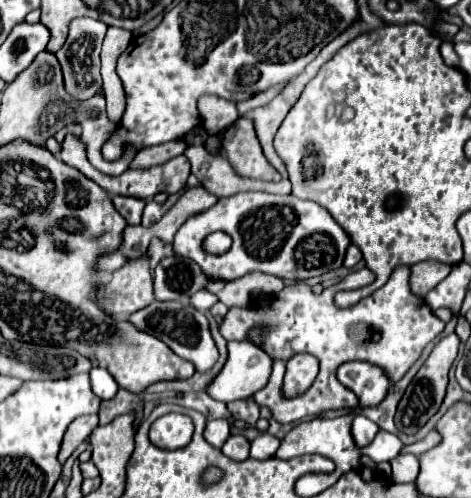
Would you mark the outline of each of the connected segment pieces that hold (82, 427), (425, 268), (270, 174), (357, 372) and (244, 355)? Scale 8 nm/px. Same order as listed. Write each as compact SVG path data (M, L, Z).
M83 415L76 418L66 434L64 434L64 440L62 440L62 448L60 448L60 454L58 454L58 460L64 464L64 460L68 460L68 456L90 436L90 432L96 428L99 424L98 415Z
M424 260L420 264L410 266L410 288L418 296L424 296L424 292L430 292L436 284L440 284L448 274L452 266L440 264L436 260Z
M238 118L236 124L232 124L228 130L224 130L222 134L222 148L228 154L234 170L240 176L250 176L250 178L260 178L260 180L280 180L280 174L272 168L272 164L268 164L252 118Z
M368 362L342 364L338 368L338 380L360 398L358 408L370 408L380 404L380 400L384 400L390 388L386 372Z
M242 340L242 342L228 342L226 348L228 348L226 364L220 370L220 374L208 384L206 392L208 392L210 398L228 404L228 402L234 402L234 400L250 398L254 392L258 392L258 390L262 390L266 386L270 370L272 370L272 358L264 350L256 348L254 344L250 344L246 340Z

